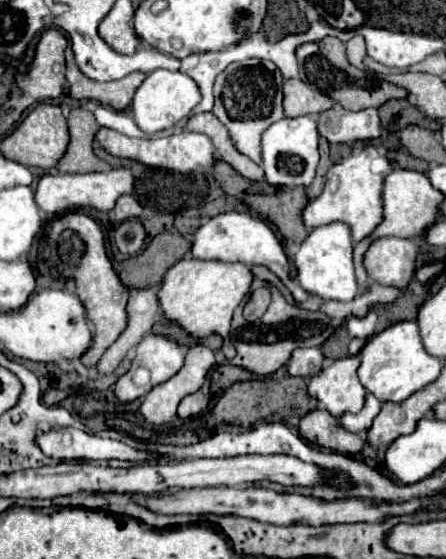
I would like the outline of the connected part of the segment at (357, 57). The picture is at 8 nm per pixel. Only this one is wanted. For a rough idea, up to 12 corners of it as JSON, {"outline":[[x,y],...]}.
{"outline":[[364,36],[346,42],[348,60],[356,68],[366,68]]}

